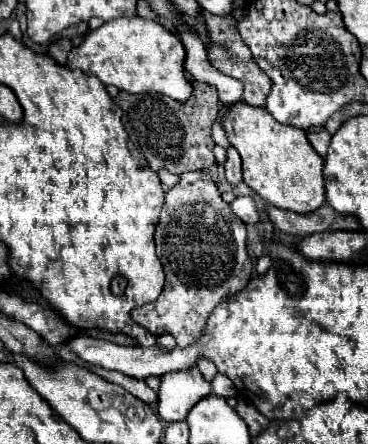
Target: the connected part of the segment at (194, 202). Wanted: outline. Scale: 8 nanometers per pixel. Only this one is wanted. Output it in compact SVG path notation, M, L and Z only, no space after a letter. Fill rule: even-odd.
M207 172L181 174L181 182L167 190L155 228L157 258L165 270L165 288L155 302L131 310L131 318L155 336L173 334L179 346L201 336L201 330L223 296L243 290L251 278L251 258L245 248L245 224L223 202Z

